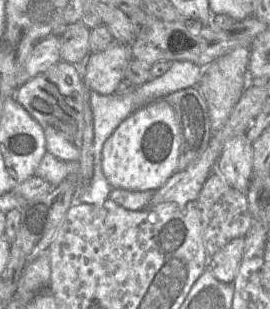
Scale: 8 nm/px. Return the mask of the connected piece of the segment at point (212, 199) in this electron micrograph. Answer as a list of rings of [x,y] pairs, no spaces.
[[[213,171],[206,179],[195,201],[200,214],[203,243],[209,258],[231,240],[246,237],[252,227],[253,216],[246,192],[233,188],[217,171]]]

